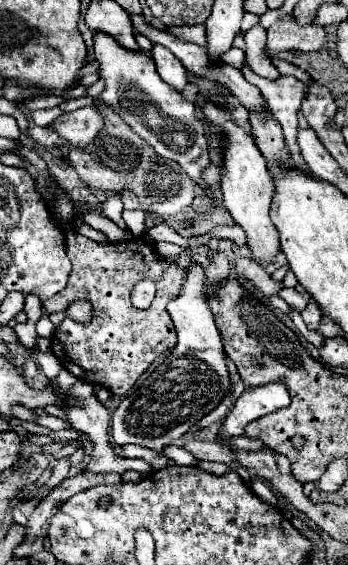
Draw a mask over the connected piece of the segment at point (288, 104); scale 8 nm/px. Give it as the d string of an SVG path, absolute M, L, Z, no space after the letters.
M247 64L243 68L243 76L261 90L273 118L281 124L285 144L287 144L287 148L291 152L291 162L295 164L295 168L299 168L305 174L313 176L307 162L299 154L299 146L297 146L297 140L295 140L297 122L291 122L291 120L297 118L297 110L301 108L303 98L307 96L307 84L293 78L293 76L281 76L279 80L267 80L267 78L257 76L253 70L249 70Z

